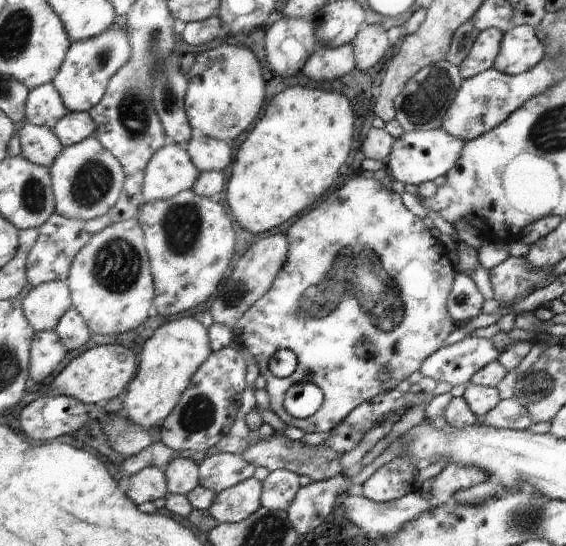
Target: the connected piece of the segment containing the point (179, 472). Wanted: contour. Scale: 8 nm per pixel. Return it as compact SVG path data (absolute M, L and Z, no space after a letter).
M178 458L170 462L166 472L168 476L168 490L170 494L190 494L200 486L200 464L188 458Z

